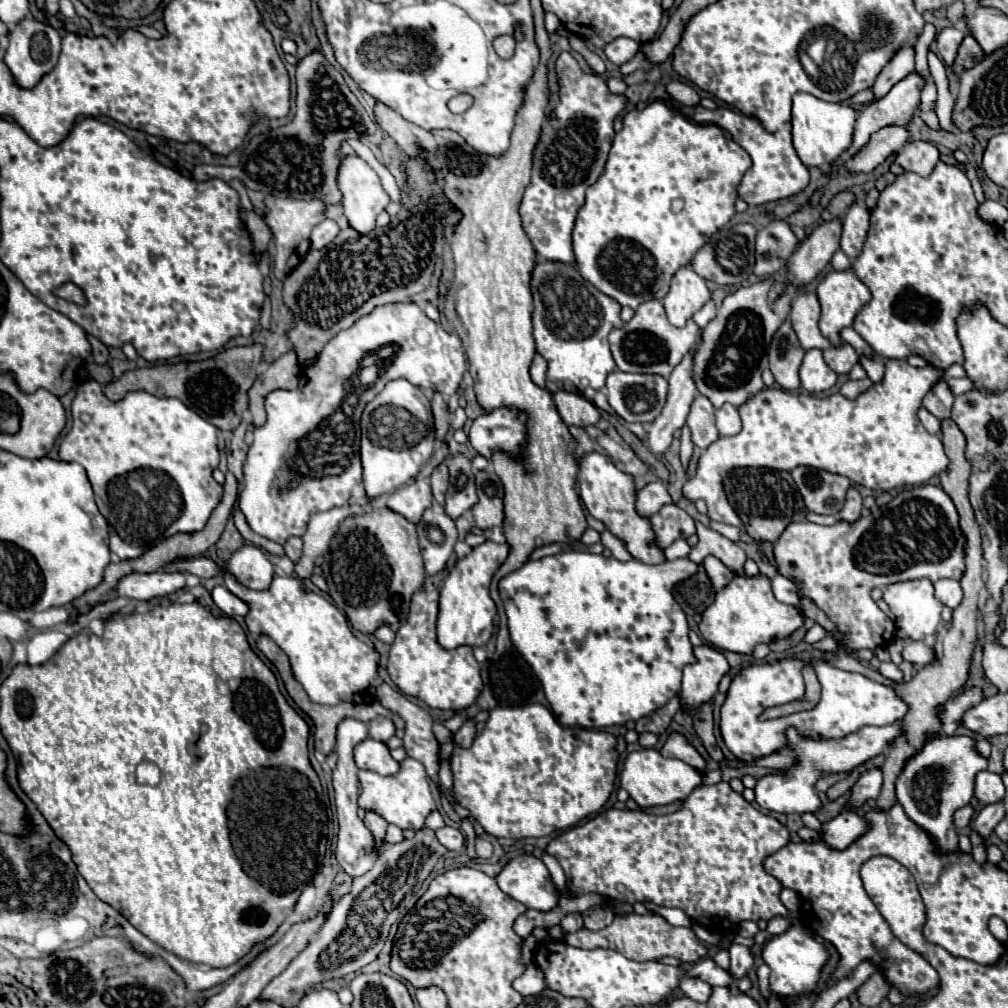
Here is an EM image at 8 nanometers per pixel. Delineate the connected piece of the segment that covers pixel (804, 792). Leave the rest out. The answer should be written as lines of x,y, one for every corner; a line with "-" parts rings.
885,725
885,727
863,727
857,733
851,733
843,739
825,739
825,741
813,741
803,739
795,729
787,729
789,747
797,753
799,765
791,767
783,775
765,775
755,785
755,801
759,807
767,811
777,813
817,813
821,809
821,799
815,793
815,781
825,773
839,773
839,771
851,771
857,765
885,753
895,737
901,737
903,729
901,725

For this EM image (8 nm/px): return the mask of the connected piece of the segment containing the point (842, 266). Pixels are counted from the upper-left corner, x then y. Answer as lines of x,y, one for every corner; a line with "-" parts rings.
837,249
837,251
835,251
835,255
833,255
833,259
831,259
831,265
833,265
833,269
835,269
835,271
851,269
851,261
849,261
849,257
847,257
841,249

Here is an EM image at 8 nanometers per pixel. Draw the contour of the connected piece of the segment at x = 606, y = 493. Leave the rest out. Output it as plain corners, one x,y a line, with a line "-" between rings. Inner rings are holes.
597,451
577,455
579,471
577,471
577,487
579,487
579,499
583,501
585,509
599,521
605,523
605,527
619,537
627,551
643,561
643,563
661,563
665,561
663,551
655,547
653,543
653,531
649,525
649,519
639,517
635,511
635,483
633,477
627,473
621,473
613,461
607,455
601,455

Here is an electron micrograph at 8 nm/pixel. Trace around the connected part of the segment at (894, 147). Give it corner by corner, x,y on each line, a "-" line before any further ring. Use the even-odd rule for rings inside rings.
883,127
879,129
871,141
857,153
857,157
849,163
845,163
845,169
849,173
863,173
863,171
873,171
877,165
881,165
887,155
899,151
903,143
907,141
909,133
905,127

